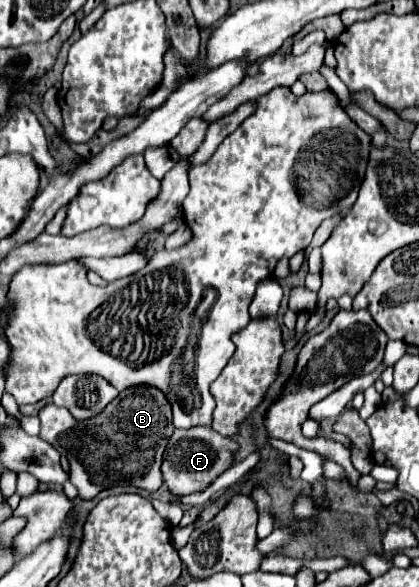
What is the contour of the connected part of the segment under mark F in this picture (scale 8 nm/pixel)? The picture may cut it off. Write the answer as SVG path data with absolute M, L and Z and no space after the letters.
M173 431L165 455L163 455L163 481L175 495L189 495L195 491L203 491L209 483L213 483L231 463L237 451L237 443L223 435L187 435L187 431Z

